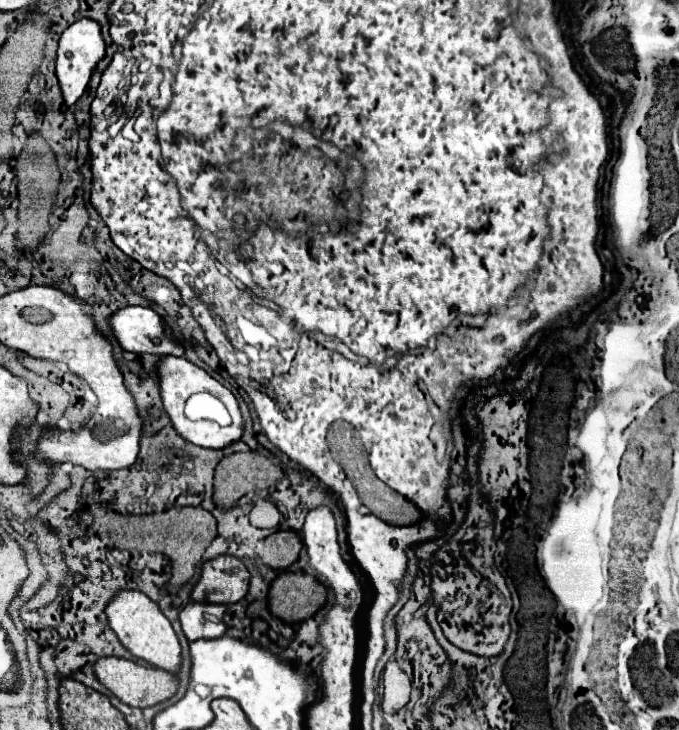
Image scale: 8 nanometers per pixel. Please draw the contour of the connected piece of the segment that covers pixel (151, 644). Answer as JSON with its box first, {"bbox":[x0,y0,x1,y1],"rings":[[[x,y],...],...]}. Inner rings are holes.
{"bbox":[104,590,180,672],"rings":[[[118,590],[108,606],[104,608],[104,614],[108,618],[110,628],[118,636],[124,648],[128,648],[136,658],[146,660],[148,664],[176,672],[180,666],[180,644],[172,630],[170,620],[160,612],[158,604],[154,604],[144,592],[138,590]]]}

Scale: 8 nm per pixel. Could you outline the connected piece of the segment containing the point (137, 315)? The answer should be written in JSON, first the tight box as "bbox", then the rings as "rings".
{"bbox":[108,306,184,356],"rings":[[[126,306],[110,314],[108,324],[122,350],[136,354],[182,356],[184,348],[174,340],[162,318],[144,306]]]}

